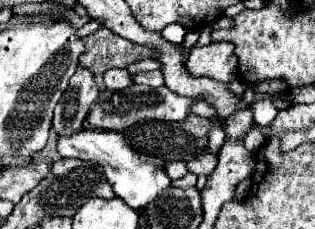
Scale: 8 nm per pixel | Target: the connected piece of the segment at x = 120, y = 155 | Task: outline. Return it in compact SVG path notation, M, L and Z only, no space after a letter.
M83 128L83 132L77 132L75 136L59 136L57 146L63 158L79 158L79 160L97 162L103 168L103 174L109 180L115 196L121 198L133 210L141 210L145 204L155 200L155 196L159 196L163 188L171 186L171 180L163 170L165 162L159 160L157 156L147 156L147 154L135 152L133 148L127 148L127 140L123 140L123 134L119 132Z

